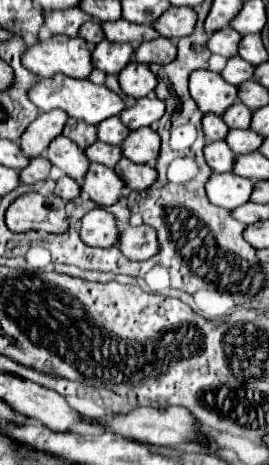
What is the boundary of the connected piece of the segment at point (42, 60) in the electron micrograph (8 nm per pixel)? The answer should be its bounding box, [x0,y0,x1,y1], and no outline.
[22,36,94,78]

